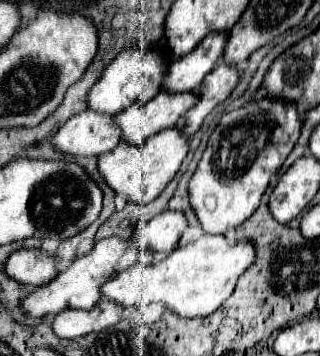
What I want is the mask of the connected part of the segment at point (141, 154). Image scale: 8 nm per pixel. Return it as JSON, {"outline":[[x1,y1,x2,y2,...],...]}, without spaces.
{"outline":[[167,128,163,134,155,134,149,140,145,140,139,148,135,144,123,144,103,156,99,156,99,170,105,176,107,184,117,194,125,194,131,202,151,202,155,200,163,188,175,178,181,162,185,160,189,152,189,138,179,132,179,128]]}

